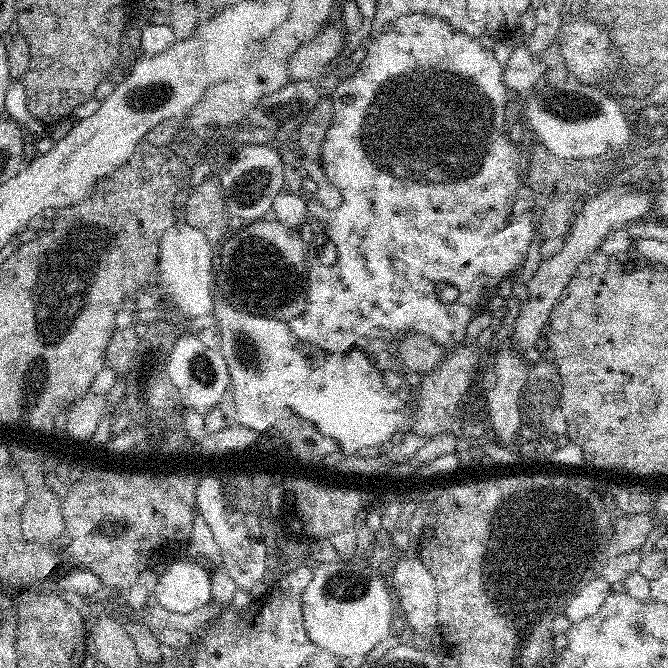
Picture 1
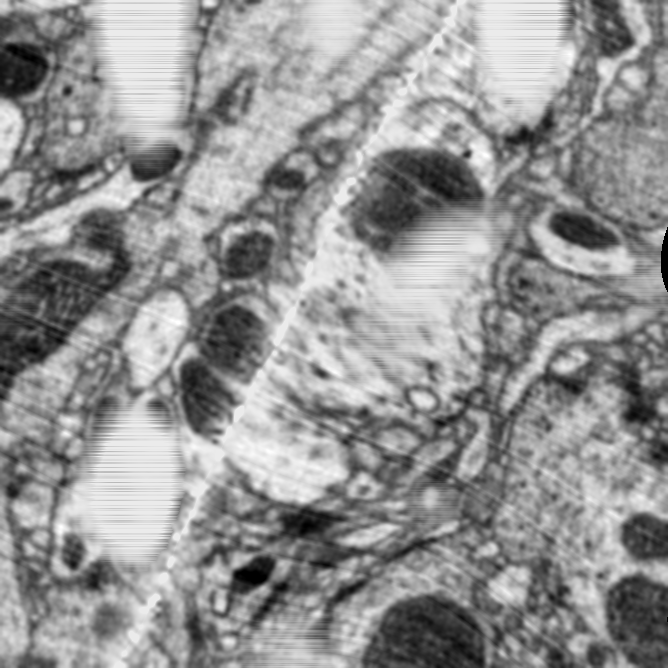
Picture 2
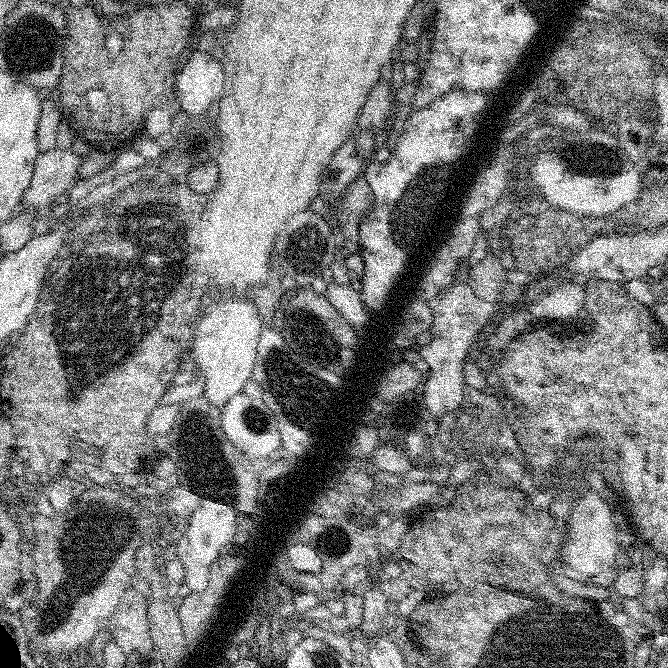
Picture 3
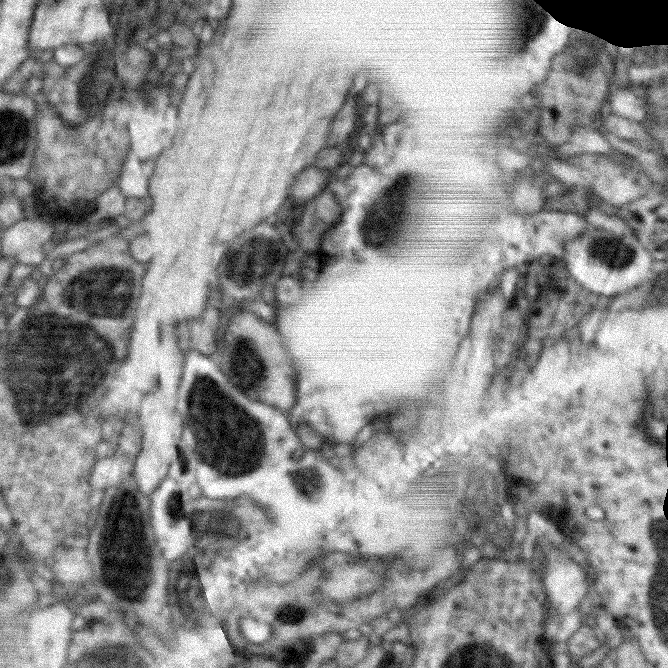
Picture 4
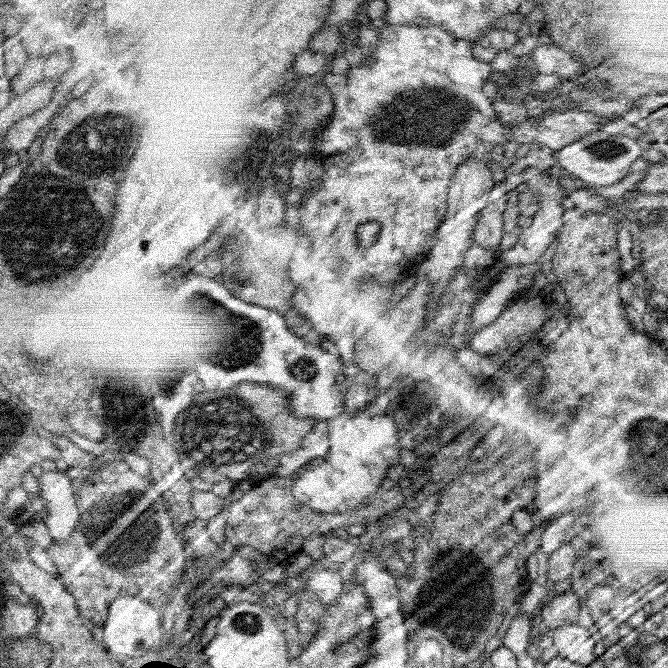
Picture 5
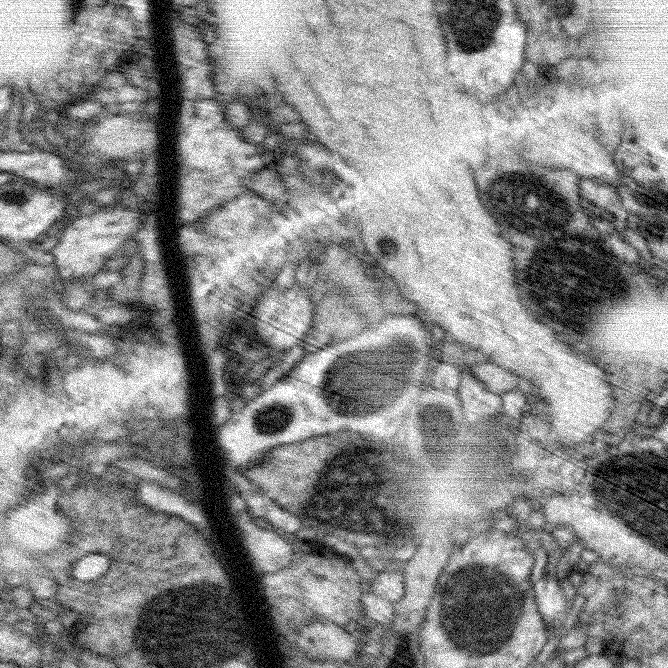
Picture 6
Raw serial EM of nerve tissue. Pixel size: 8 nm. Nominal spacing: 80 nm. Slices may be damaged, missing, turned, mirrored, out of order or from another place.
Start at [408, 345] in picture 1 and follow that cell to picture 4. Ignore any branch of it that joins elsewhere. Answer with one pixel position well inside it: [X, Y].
[384, 456]

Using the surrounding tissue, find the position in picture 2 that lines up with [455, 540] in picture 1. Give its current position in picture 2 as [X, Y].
[339, 642]

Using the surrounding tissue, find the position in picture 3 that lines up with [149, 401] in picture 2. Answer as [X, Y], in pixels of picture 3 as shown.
[240, 402]

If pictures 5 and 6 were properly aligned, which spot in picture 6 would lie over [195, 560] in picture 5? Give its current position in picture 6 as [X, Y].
[404, 650]

